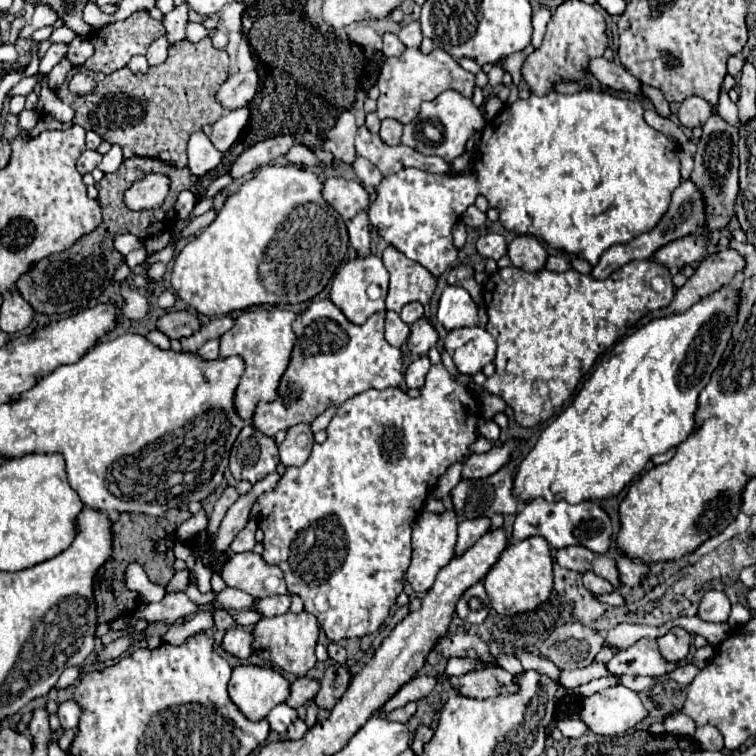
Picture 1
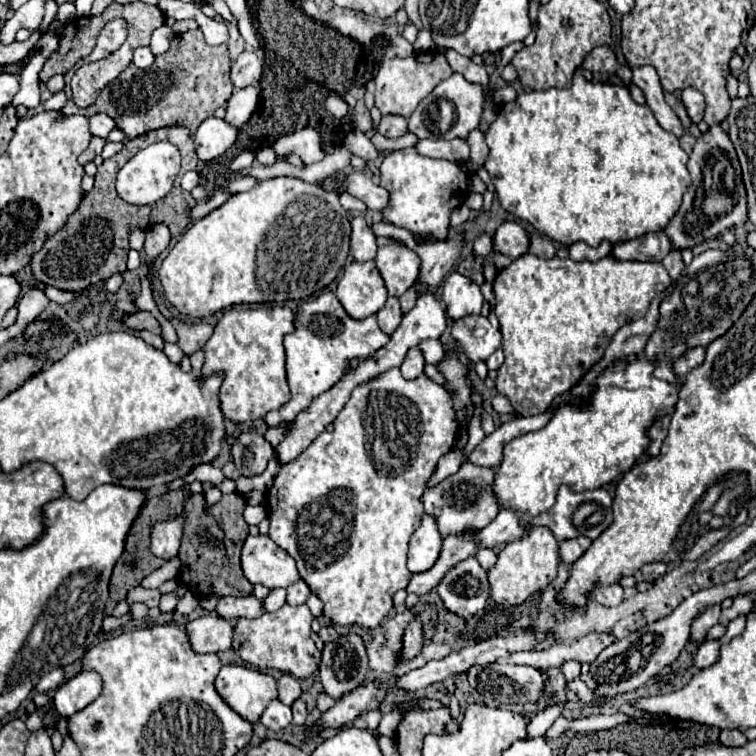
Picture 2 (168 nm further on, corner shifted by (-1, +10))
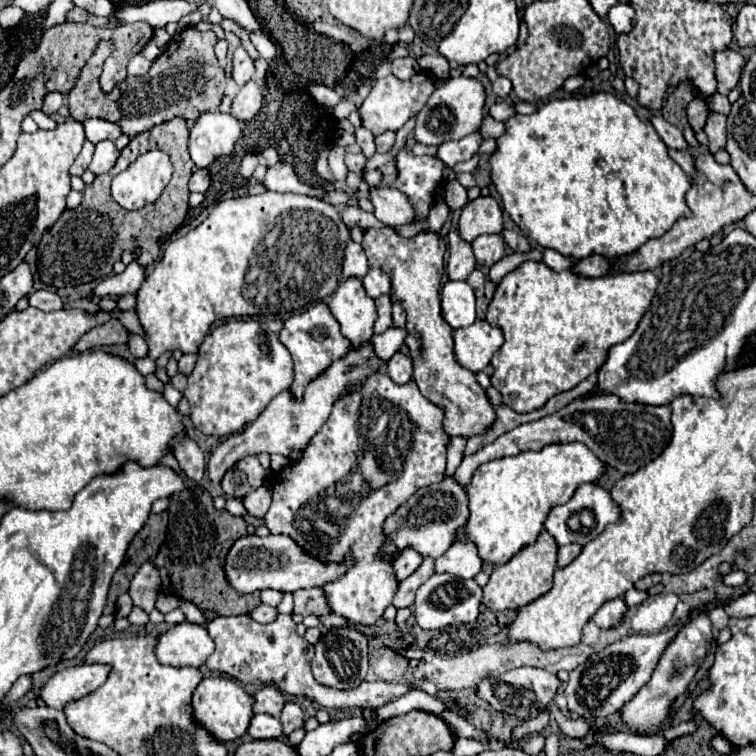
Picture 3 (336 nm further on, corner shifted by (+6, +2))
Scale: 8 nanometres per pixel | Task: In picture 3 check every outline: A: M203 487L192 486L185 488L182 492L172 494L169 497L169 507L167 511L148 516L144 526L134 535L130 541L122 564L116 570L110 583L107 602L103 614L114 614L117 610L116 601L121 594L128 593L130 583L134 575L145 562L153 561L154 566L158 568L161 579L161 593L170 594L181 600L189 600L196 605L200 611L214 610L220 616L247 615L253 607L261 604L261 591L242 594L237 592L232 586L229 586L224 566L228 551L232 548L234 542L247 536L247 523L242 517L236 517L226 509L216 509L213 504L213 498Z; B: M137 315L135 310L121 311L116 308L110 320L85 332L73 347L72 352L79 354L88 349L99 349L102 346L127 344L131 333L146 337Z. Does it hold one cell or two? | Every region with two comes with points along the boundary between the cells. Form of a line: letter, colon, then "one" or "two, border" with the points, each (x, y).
A: two, border (167, 511), (166, 535), (153, 560)
B: two, border (112, 316), (122, 324), (130, 333)

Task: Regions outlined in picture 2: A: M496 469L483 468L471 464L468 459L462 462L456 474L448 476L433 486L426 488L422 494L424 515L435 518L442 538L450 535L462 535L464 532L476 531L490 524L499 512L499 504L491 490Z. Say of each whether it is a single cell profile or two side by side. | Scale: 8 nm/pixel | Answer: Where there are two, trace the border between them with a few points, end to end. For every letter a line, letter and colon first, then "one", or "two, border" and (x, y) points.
A: one

